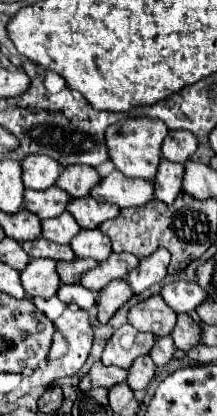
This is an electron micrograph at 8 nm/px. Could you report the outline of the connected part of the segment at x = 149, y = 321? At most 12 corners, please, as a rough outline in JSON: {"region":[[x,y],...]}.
{"region":[[154,294],[128,310],[140,332],[168,336],[176,312]]}

